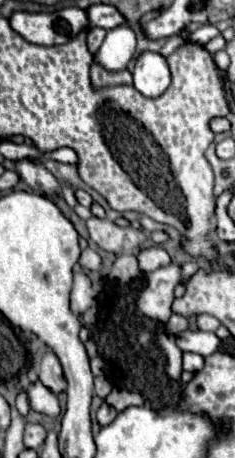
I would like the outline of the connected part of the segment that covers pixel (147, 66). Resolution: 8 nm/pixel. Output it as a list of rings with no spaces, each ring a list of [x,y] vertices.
[[[145,52],[137,58],[133,70],[133,86],[147,98],[161,96],[171,84],[169,66],[157,52]]]

